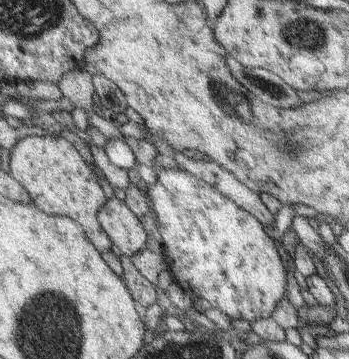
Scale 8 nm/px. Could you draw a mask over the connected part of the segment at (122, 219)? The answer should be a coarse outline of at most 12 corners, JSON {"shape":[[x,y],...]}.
{"shape":[[109,198],[99,225],[130,258],[145,247],[145,231],[125,202]]}

